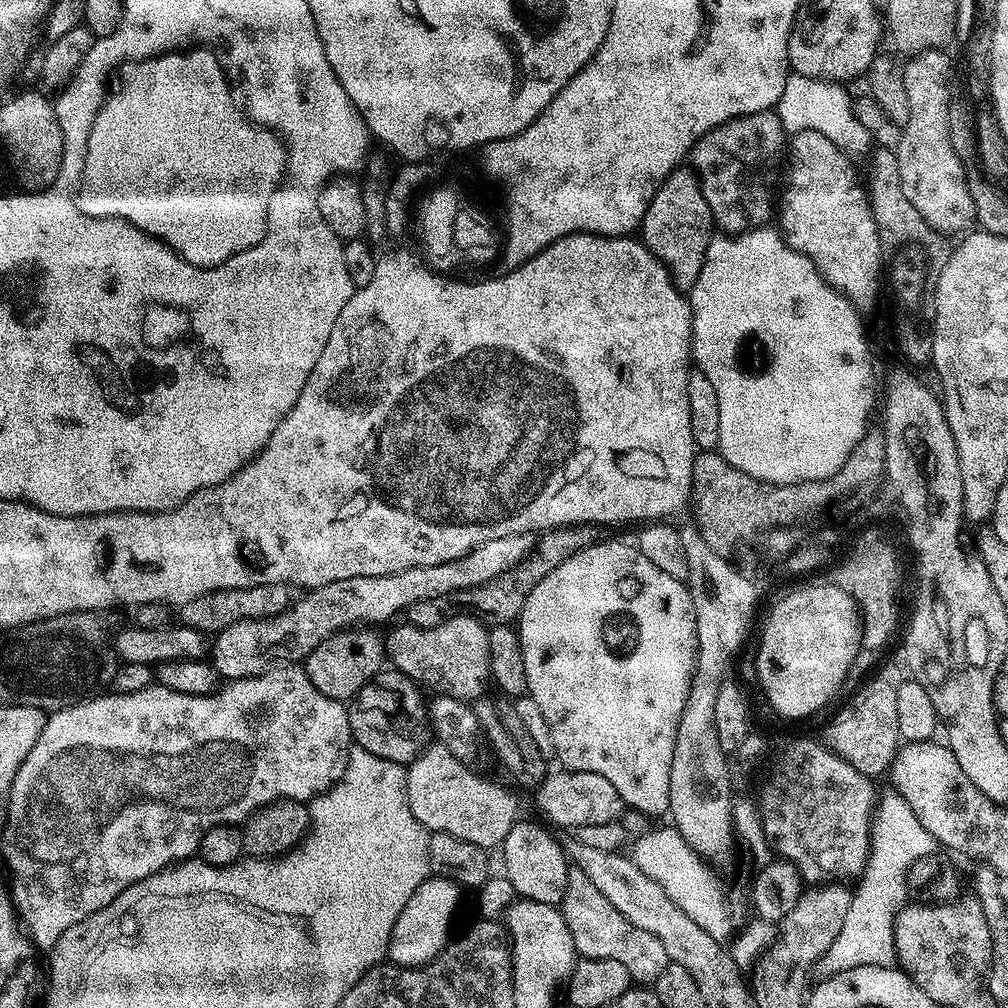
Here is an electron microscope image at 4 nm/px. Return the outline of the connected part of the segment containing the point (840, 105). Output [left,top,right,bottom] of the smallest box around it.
[774,75,874,153]

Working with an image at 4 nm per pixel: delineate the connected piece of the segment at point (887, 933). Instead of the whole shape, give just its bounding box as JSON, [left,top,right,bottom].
[818,791,938,977]

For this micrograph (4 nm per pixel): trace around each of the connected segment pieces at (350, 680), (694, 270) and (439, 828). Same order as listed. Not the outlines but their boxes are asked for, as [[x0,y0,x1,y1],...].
[[302,626,386,702],[638,167,714,294],[406,742,518,850]]

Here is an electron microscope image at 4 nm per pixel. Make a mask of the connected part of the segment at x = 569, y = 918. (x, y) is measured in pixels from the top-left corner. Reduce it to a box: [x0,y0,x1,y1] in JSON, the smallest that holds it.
[562,868,669,985]

